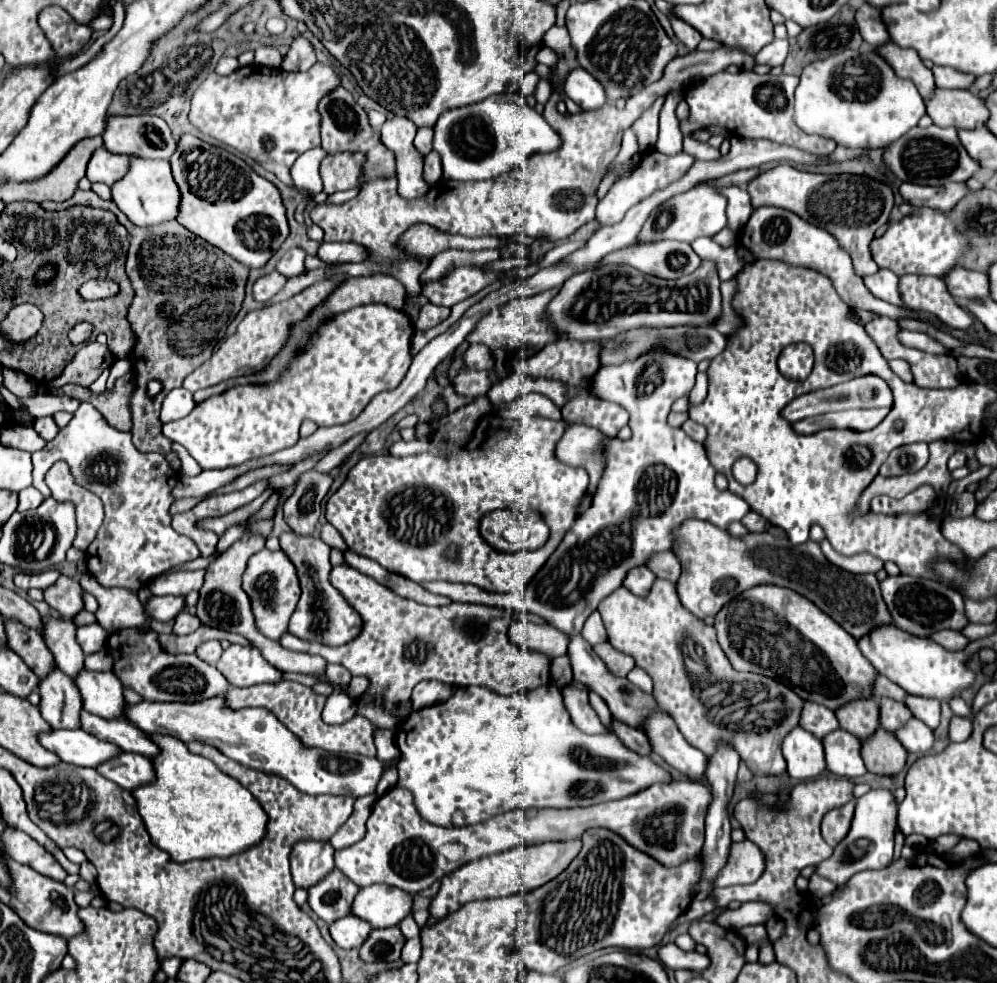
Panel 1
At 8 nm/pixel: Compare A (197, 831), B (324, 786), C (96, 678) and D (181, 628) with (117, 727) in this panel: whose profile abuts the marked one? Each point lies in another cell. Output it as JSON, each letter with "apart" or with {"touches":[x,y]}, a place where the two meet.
{"A":{"touches":[157,745]},"B":{"touches":[137,726]},"C":{"touches":[102,717]},"D":"apart"}

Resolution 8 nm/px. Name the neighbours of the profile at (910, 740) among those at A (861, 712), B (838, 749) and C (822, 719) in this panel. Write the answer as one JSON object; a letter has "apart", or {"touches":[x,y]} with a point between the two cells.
{"A":"apart","B":"apart","C":"apart"}

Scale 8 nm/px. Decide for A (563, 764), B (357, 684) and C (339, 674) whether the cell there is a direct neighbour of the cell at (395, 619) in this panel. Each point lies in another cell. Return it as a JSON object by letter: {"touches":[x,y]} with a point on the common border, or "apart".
{"A":{"touches":[500,693]},"B":{"touches":[364,676]},"C":{"touches":[341,665]}}

